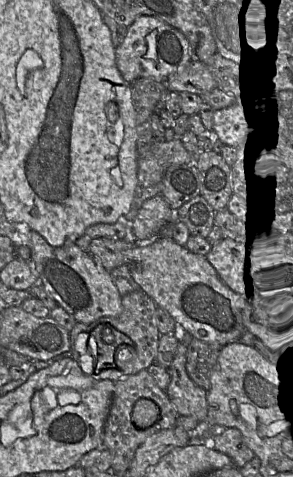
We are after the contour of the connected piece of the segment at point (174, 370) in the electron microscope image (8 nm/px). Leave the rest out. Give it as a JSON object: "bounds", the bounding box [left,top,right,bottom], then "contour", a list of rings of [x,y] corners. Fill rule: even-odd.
{"bounds":[166,342,208,421],"contour":[[[179,342],[169,368],[170,383],[166,394],[178,415],[194,416],[198,421],[206,418],[208,412],[207,391],[195,384],[186,372],[187,346]]]}

